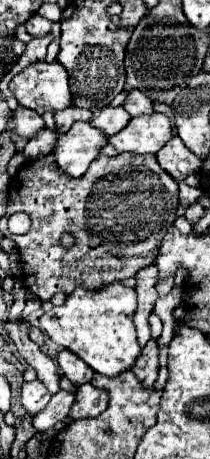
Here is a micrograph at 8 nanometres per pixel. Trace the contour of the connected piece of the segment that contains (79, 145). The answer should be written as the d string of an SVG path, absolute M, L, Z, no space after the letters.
M78 121L66 135L60 135L54 157L64 173L70 177L82 177L104 145L108 145L108 137L104 137L100 129L86 121Z

